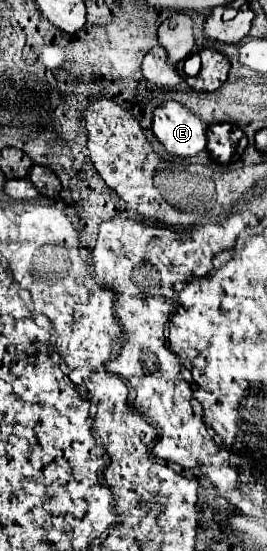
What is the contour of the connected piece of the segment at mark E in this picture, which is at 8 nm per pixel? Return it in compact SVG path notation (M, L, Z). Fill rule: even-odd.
M167 100L153 112L153 132L169 154L189 158L205 150L205 126L185 104Z

